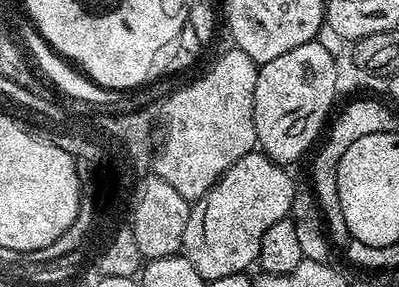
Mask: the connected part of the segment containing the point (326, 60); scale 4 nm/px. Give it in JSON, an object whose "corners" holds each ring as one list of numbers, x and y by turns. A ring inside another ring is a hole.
{"corners":[[313,41,298,45,298,49,290,49,290,53,282,53,282,57,274,57,274,61,259,64,252,98,254,129,259,150,269,159,281,165,289,165,288,163,298,162,304,154,307,156,313,150,329,122,332,102,336,99,336,62,337,56,331,55,318,41]]}

